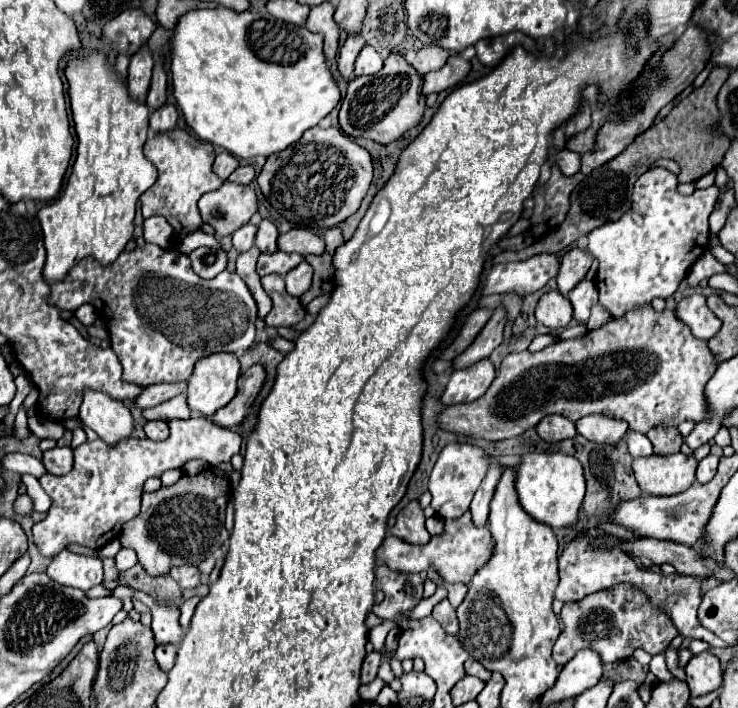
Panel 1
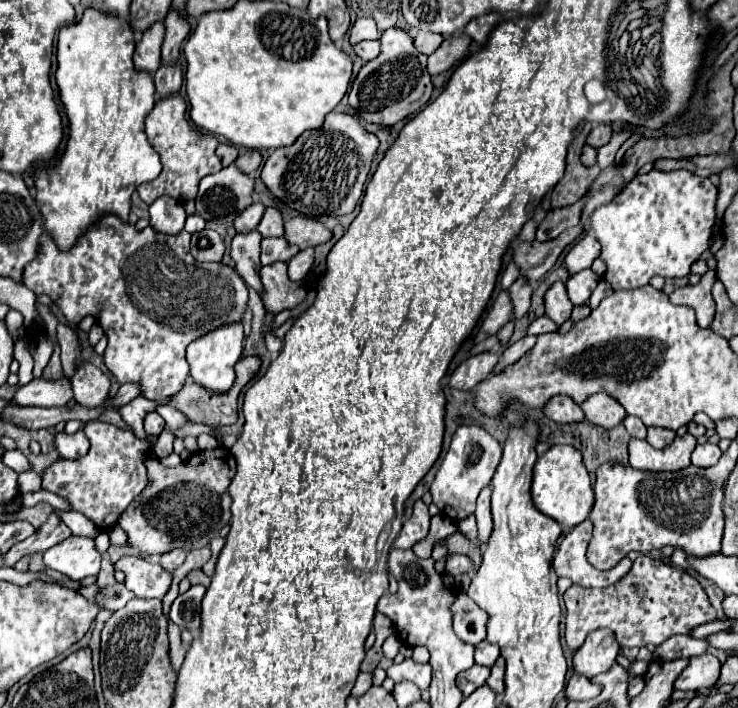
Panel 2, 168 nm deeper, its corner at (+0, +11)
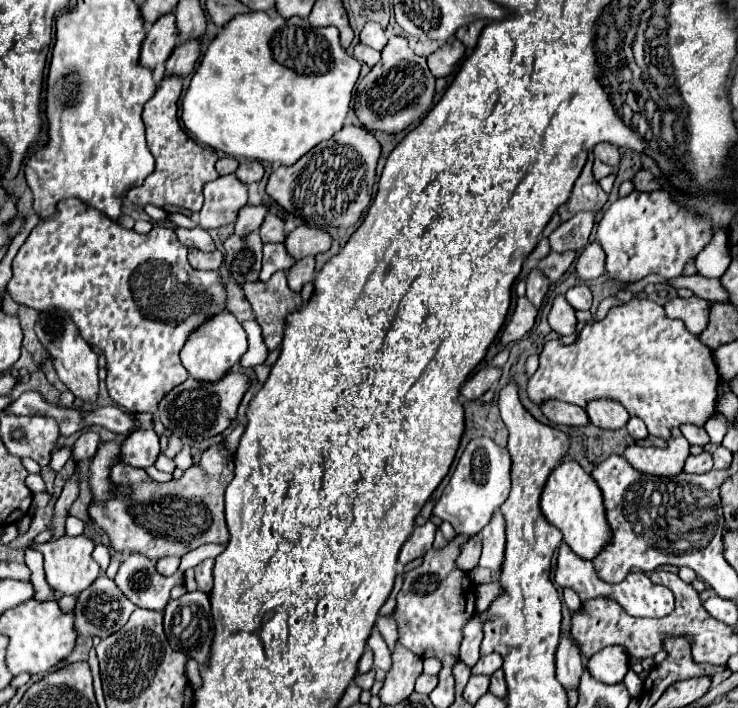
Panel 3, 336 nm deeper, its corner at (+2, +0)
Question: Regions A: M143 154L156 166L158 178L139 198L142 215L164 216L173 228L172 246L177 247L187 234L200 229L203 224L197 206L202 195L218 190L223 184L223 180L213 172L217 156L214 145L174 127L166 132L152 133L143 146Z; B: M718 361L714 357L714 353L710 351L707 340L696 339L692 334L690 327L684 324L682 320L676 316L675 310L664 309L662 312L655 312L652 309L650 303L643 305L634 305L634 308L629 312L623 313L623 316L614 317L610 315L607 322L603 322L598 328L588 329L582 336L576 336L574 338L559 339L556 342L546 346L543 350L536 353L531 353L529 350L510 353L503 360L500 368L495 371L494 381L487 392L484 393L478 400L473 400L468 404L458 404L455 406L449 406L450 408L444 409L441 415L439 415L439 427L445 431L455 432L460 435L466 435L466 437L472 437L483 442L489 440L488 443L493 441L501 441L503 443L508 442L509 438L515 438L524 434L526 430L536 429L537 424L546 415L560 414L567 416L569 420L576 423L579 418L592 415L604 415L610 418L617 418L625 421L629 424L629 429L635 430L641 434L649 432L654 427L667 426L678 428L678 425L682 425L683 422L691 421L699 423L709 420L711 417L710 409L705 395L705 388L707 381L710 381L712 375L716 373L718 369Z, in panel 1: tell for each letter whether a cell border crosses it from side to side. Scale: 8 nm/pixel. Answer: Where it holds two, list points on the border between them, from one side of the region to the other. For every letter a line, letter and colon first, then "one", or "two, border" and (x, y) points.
A: one
B: one

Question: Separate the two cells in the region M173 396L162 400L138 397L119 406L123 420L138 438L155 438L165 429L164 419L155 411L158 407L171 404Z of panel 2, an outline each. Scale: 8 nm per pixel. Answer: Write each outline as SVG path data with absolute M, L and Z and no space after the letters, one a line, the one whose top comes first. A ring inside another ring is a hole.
M141 396L126 403L126 405L119 406L119 411L123 420L129 428L132 428L138 438L150 438L146 432L143 432L143 422L146 414L154 412L160 406L171 404L172 398L173 396L162 400L151 400Z
M154 410L154 412L146 414L143 422L143 432L146 432L150 438L155 438L162 433L163 429L165 429L165 422L157 411Z

